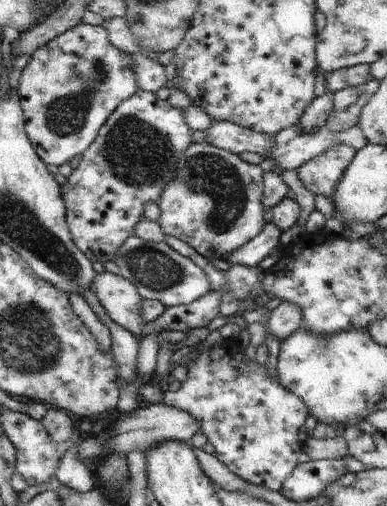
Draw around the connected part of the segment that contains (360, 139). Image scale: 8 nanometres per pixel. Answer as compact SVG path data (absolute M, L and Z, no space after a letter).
M296 125L283 129L273 137L273 150L269 159L284 170L296 170L336 142L344 142L355 150L368 144L357 125L350 126L342 132L331 132L326 126L322 126L315 134L302 133Z

